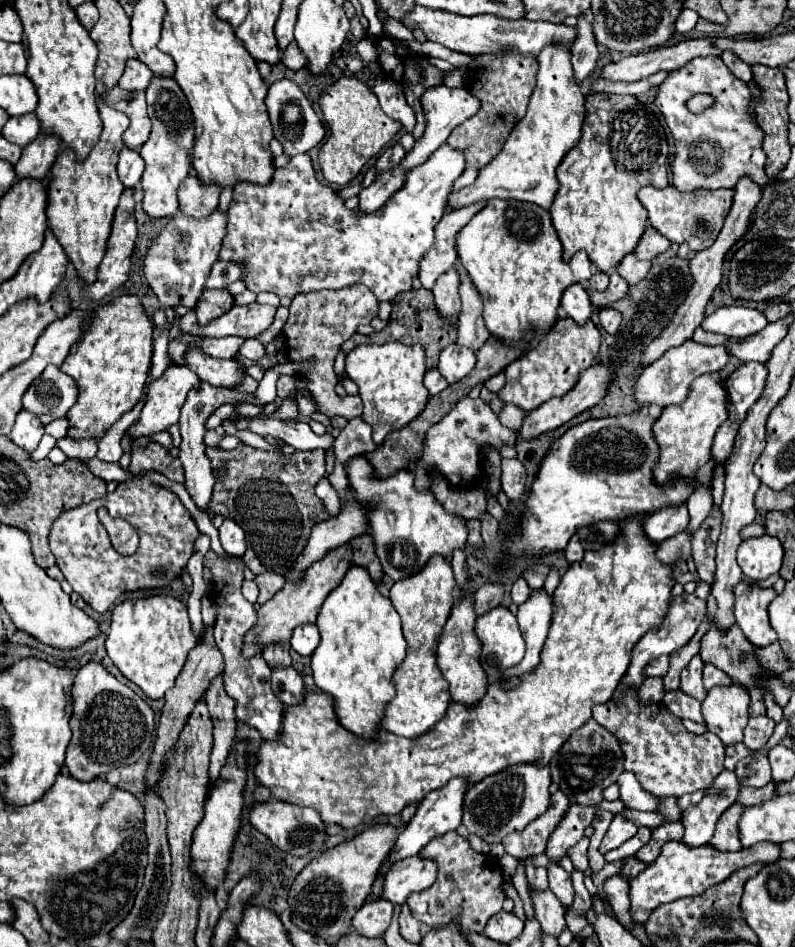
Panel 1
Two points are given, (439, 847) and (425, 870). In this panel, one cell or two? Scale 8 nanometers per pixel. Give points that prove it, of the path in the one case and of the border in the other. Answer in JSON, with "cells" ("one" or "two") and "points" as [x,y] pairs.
{"cells":"two","points":[[407,903],[410,894],[429,888],[437,878],[437,864],[432,859],[425,859],[419,855]]}

